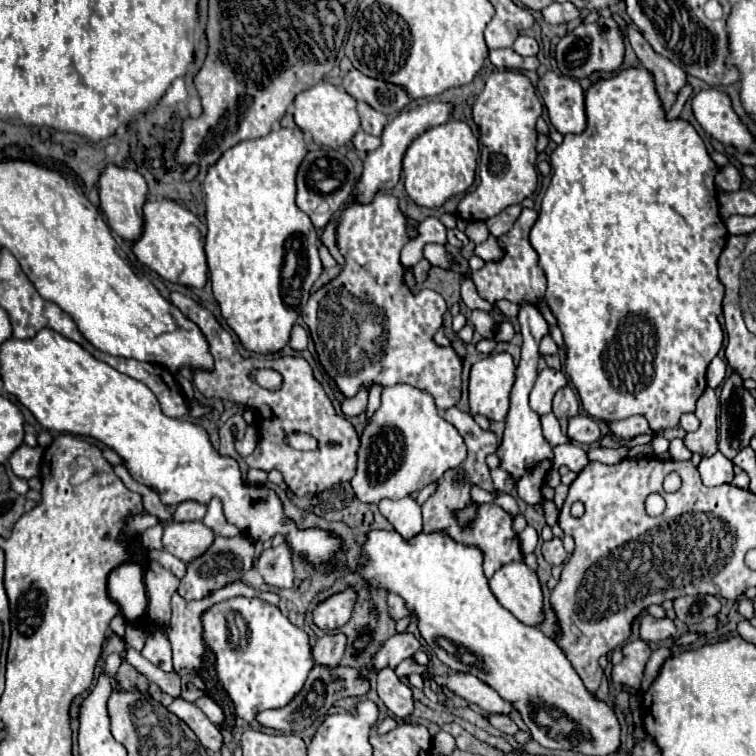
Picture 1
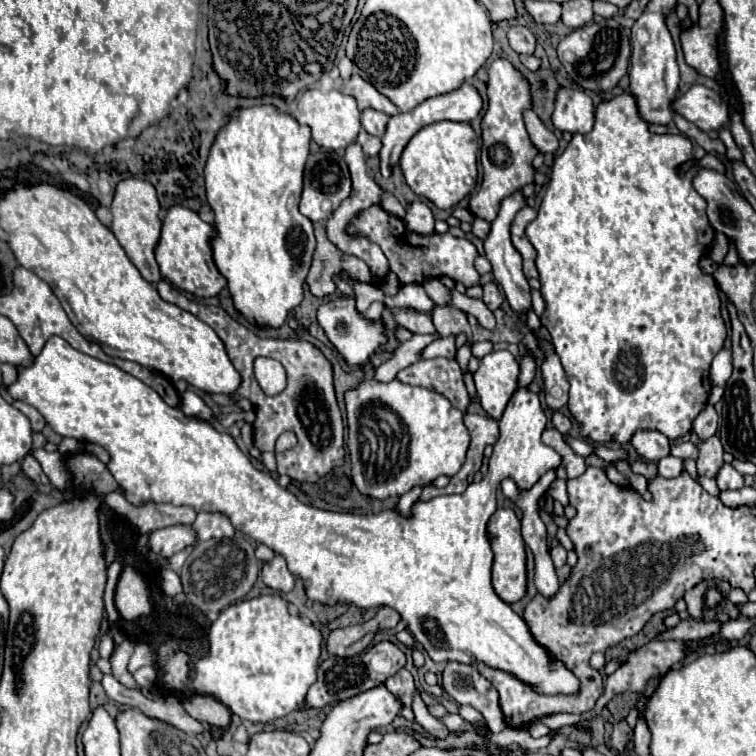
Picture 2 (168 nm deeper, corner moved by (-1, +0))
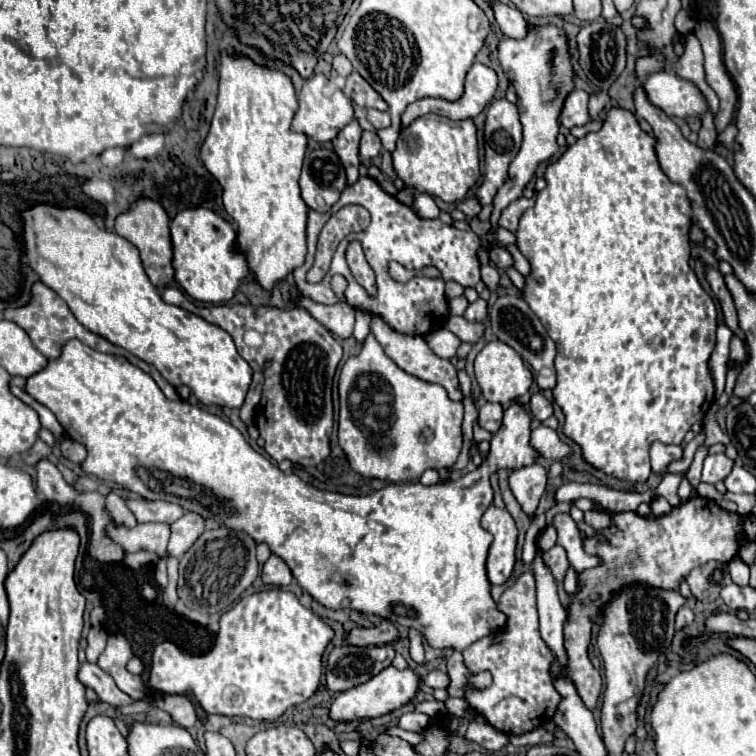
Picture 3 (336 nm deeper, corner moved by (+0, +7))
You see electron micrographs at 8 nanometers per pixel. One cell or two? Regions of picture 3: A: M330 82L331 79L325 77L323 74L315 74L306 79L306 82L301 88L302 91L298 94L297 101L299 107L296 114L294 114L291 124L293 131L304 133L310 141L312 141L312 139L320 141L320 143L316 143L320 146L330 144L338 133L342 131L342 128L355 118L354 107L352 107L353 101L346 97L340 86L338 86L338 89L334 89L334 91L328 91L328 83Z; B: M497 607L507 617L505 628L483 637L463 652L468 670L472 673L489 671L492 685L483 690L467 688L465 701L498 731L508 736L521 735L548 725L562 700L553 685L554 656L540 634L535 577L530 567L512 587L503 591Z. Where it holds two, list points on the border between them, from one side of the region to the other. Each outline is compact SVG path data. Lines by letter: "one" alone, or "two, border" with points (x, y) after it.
A: one
B: one

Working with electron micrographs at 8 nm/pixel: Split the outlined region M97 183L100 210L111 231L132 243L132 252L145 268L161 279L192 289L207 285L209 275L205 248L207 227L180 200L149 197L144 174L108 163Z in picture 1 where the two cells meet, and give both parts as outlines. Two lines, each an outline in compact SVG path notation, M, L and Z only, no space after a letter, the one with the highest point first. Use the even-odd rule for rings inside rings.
M108 163L101 169L100 178L97 183L100 210L105 214L105 221L111 231L116 235L135 242L142 233L144 220L143 207L149 198L148 186L144 174L134 169L117 166L117 164Z
M149 197L143 207L142 233L134 243L132 252L145 268L161 279L192 289L207 285L209 275L205 248L207 227L180 200Z

